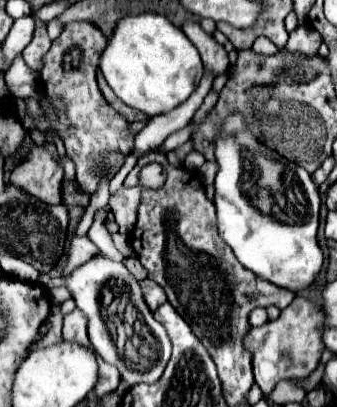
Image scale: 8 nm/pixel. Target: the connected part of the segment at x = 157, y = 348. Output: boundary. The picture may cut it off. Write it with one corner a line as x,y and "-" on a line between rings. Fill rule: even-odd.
98,253
84,265
76,267
66,277
51,278
48,274
41,274
38,283
51,290
64,285
76,307
88,319
88,335
92,347
102,355
104,361
110,361
118,367
122,379
132,387
136,383
154,383
164,373
164,367
170,359
170,339
166,329
152,317
150,309
142,301
142,291
138,281
130,275
124,263
116,263
106,255
-
118,327
126,327
126,343
124,347
118,345

